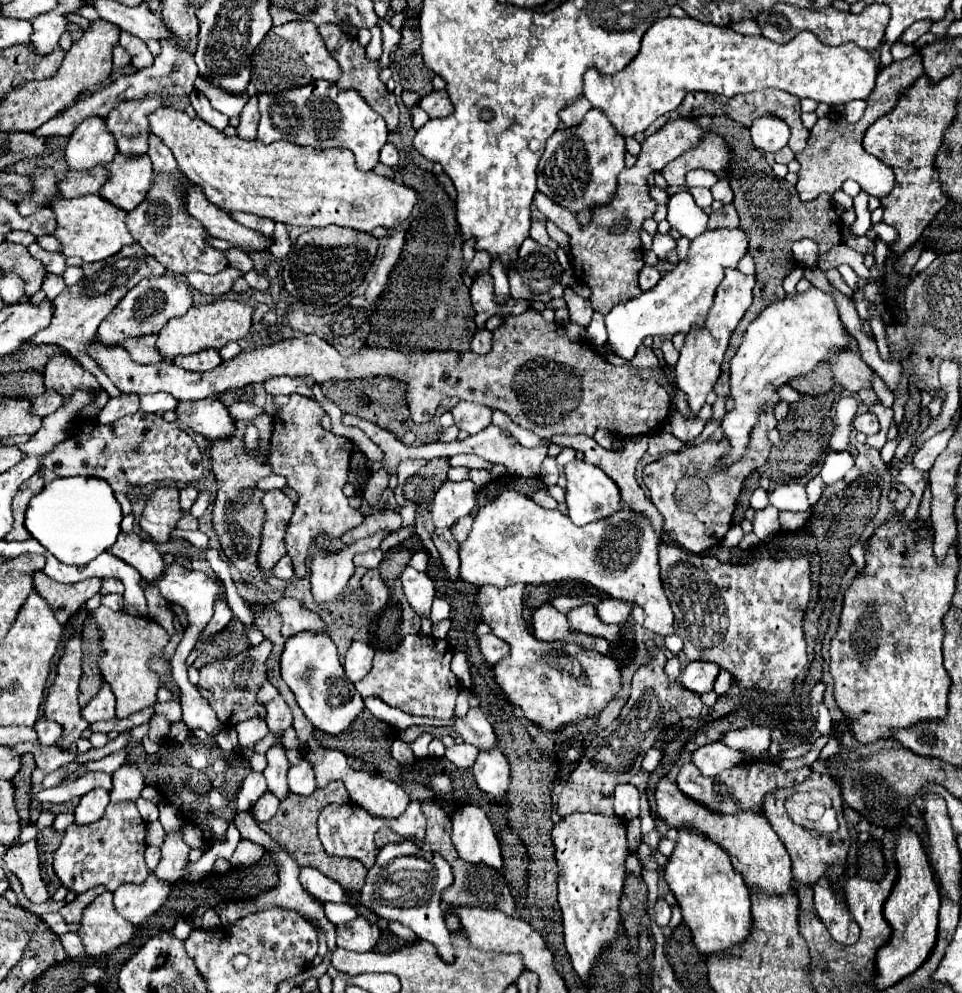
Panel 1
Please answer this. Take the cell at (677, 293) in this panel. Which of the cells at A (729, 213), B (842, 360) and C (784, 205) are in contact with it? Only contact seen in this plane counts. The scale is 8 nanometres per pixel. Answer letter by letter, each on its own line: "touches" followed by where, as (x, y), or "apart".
A: touches (722, 227)
B: apart
C: touches (747, 237)

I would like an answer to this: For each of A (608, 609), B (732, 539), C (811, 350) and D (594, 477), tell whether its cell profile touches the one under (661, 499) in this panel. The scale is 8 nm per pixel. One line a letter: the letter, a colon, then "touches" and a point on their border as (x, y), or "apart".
A: apart
B: touches (727, 533)
C: touches (748, 446)
D: apart

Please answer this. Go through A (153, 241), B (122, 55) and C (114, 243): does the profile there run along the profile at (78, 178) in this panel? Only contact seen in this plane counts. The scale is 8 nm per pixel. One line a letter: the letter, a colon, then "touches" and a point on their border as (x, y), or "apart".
A: apart
B: apart
C: touches (77, 196)

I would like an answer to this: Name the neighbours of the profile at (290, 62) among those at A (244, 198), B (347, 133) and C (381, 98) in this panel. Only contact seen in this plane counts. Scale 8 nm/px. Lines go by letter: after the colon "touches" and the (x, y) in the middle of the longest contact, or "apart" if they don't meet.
A: apart
B: touches (297, 87)
C: touches (330, 54)

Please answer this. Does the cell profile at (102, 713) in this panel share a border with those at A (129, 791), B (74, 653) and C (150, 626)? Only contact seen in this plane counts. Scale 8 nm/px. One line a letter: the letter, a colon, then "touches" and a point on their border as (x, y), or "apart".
A: apart
B: touches (83, 717)
C: touches (113, 696)

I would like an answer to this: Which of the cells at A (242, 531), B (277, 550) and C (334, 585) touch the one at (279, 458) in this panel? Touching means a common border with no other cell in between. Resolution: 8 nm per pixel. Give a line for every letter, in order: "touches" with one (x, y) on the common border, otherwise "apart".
A: touches (270, 432)
B: touches (287, 527)
C: touches (309, 563)

